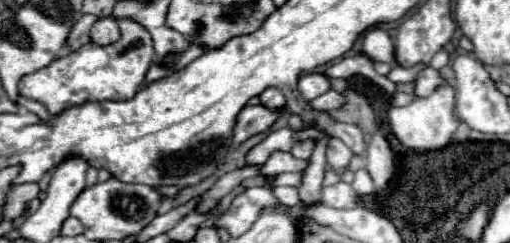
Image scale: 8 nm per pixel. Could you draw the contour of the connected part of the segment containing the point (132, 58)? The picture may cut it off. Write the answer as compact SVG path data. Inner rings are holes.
M125 17L119 21L119 27L121 27L121 39L107 47L87 43L81 49L65 57L59 57L55 63L51 63L51 67L23 75L19 81L19 95L43 103L51 115L59 115L65 109L83 105L87 101L131 99L143 85L145 73L153 65L155 51L151 35L141 23Z

